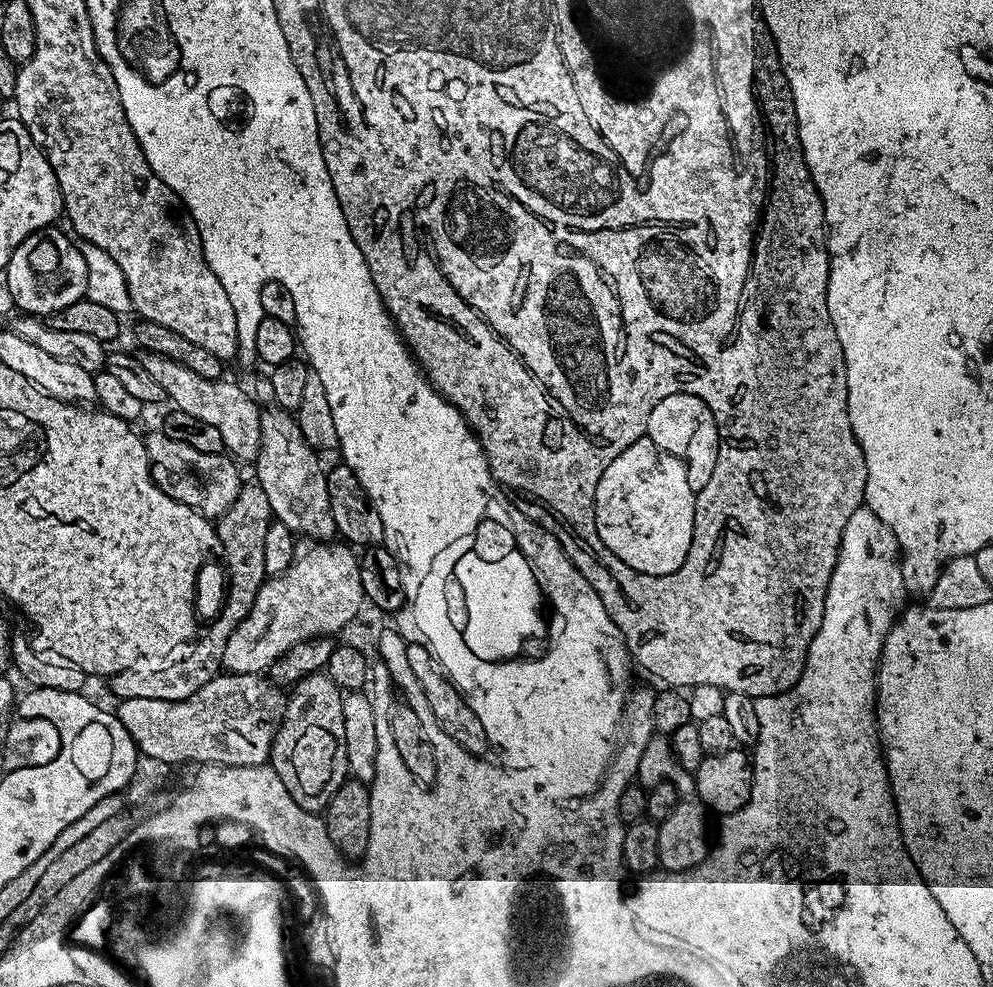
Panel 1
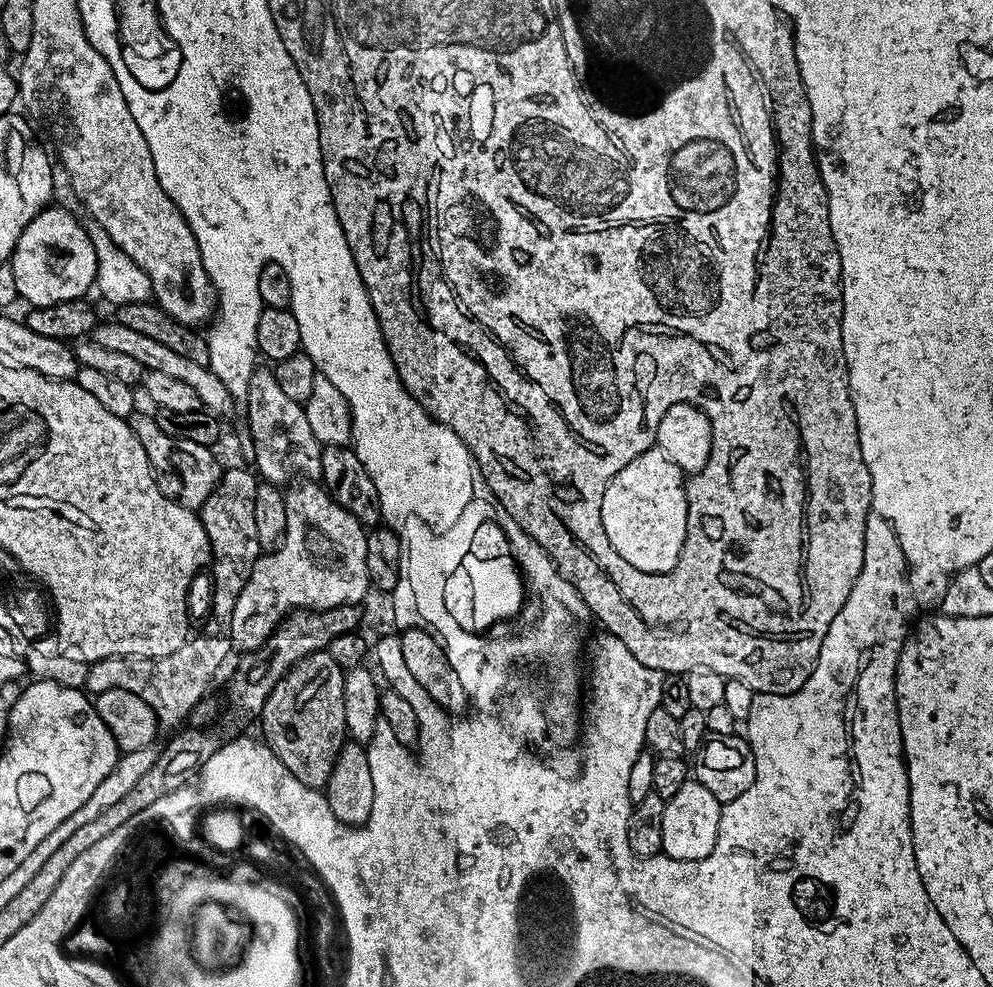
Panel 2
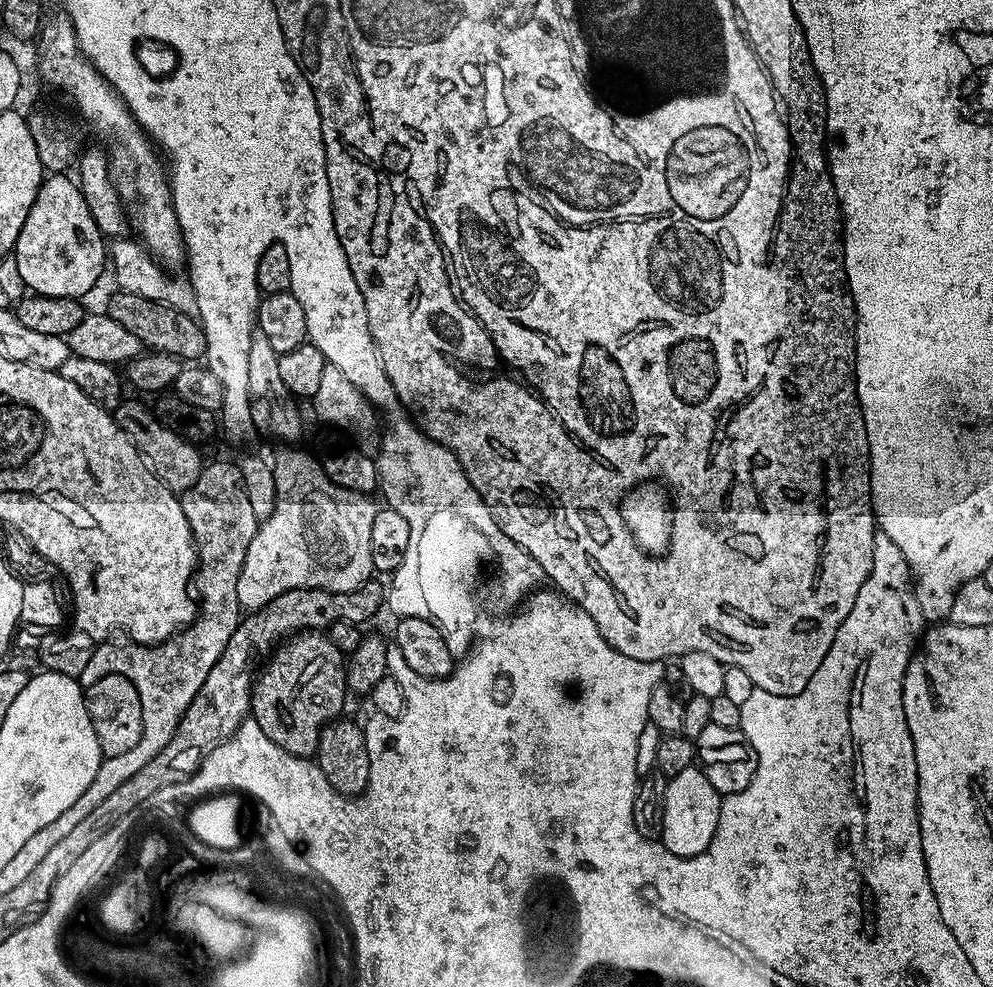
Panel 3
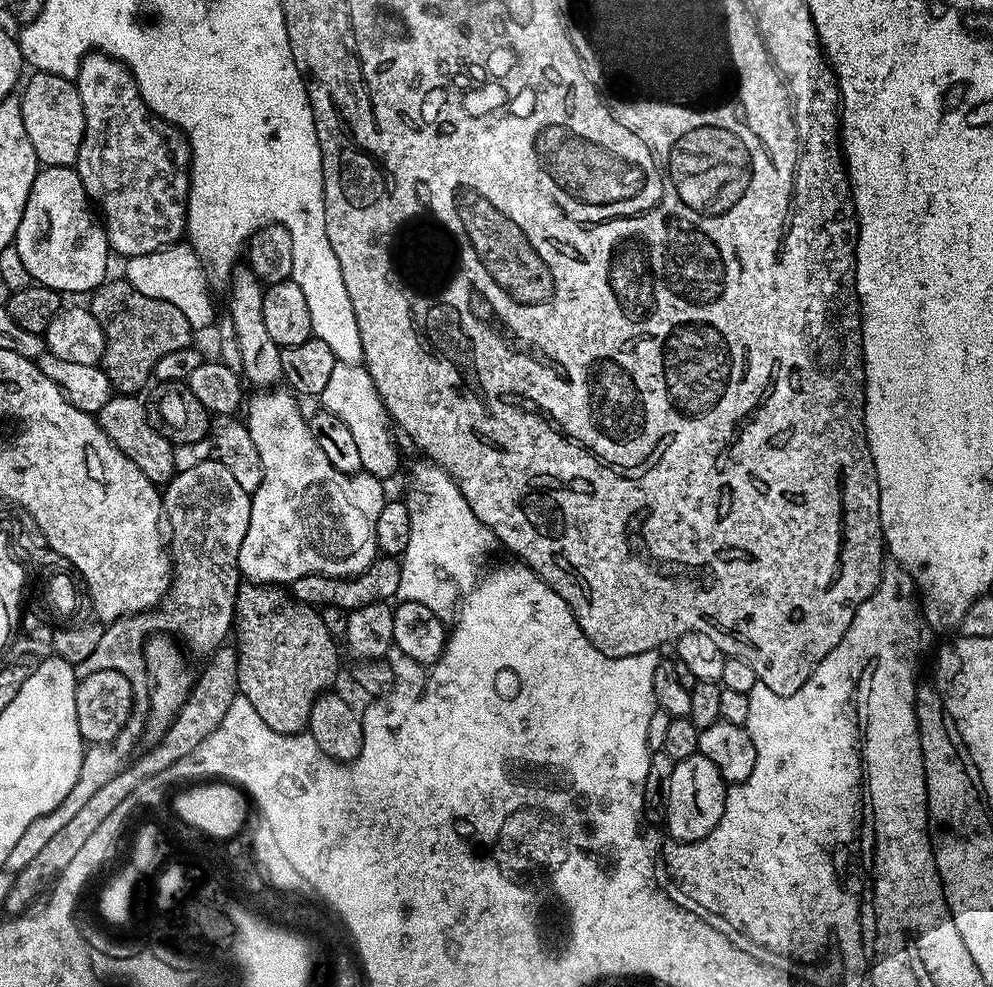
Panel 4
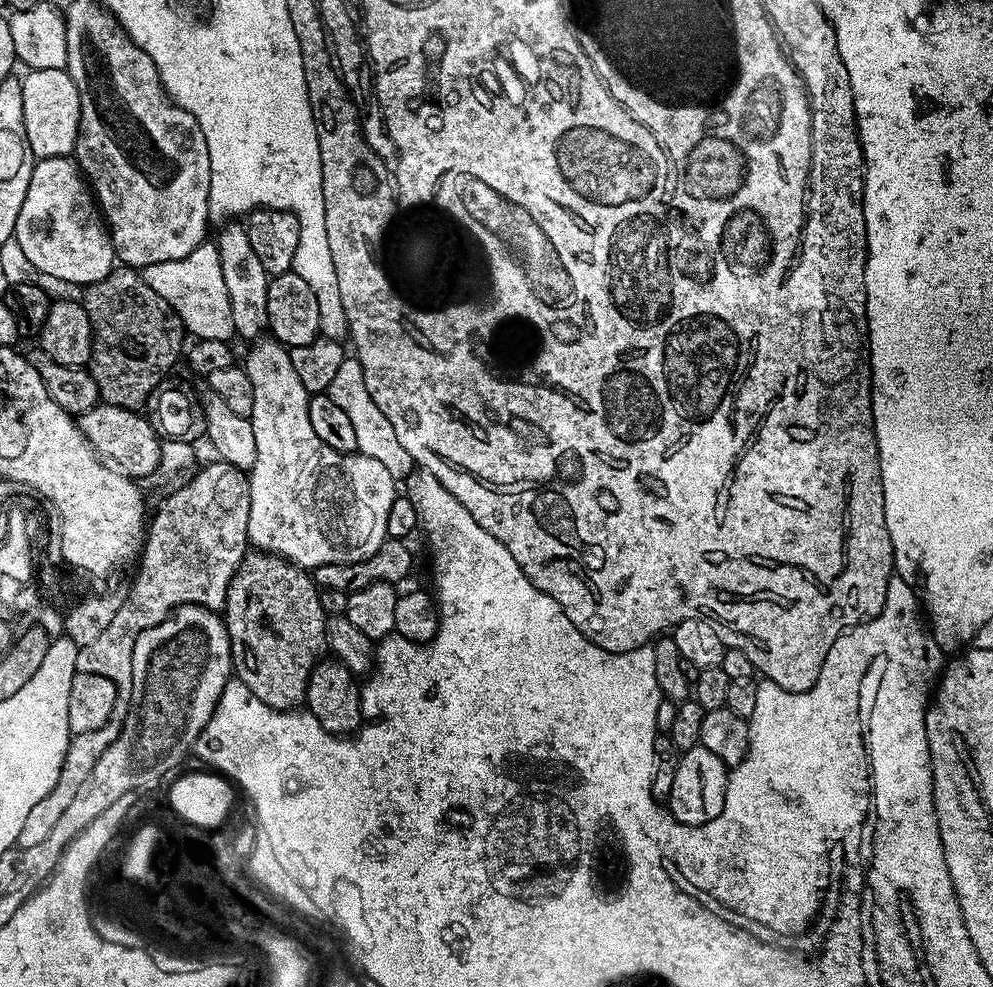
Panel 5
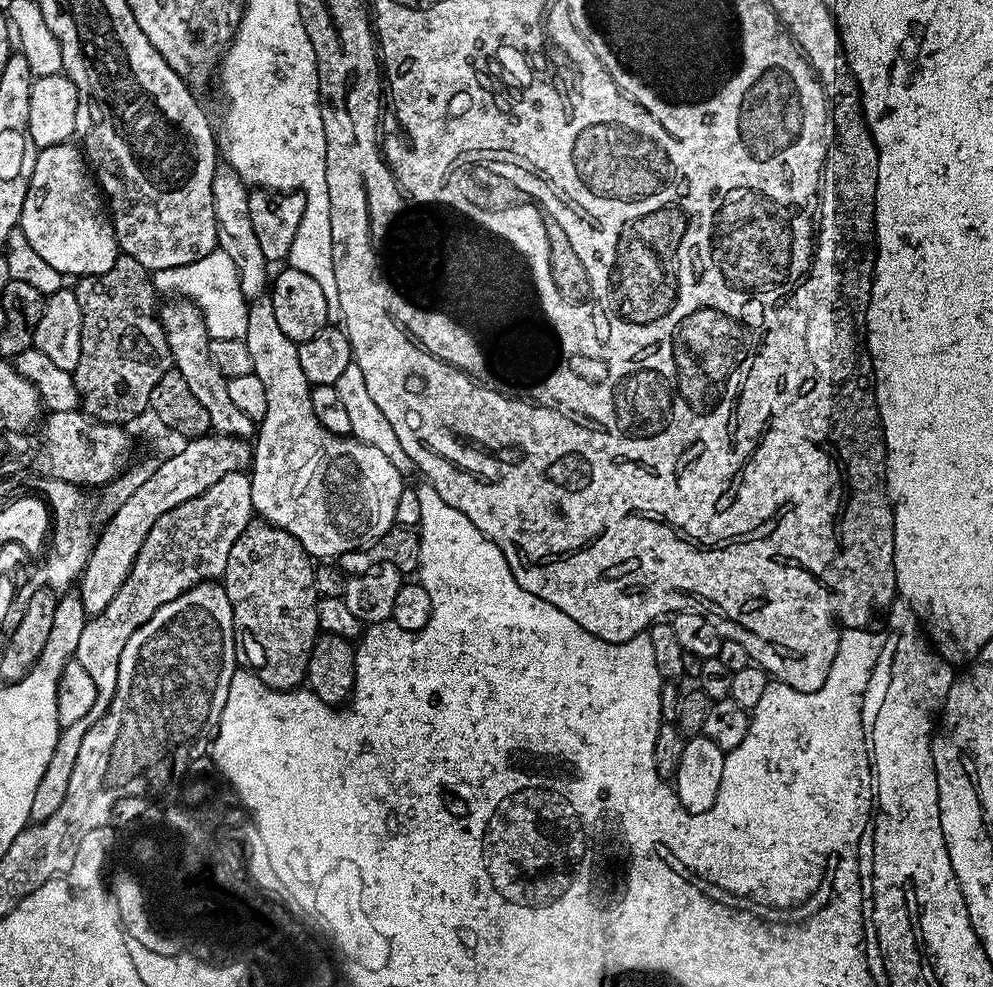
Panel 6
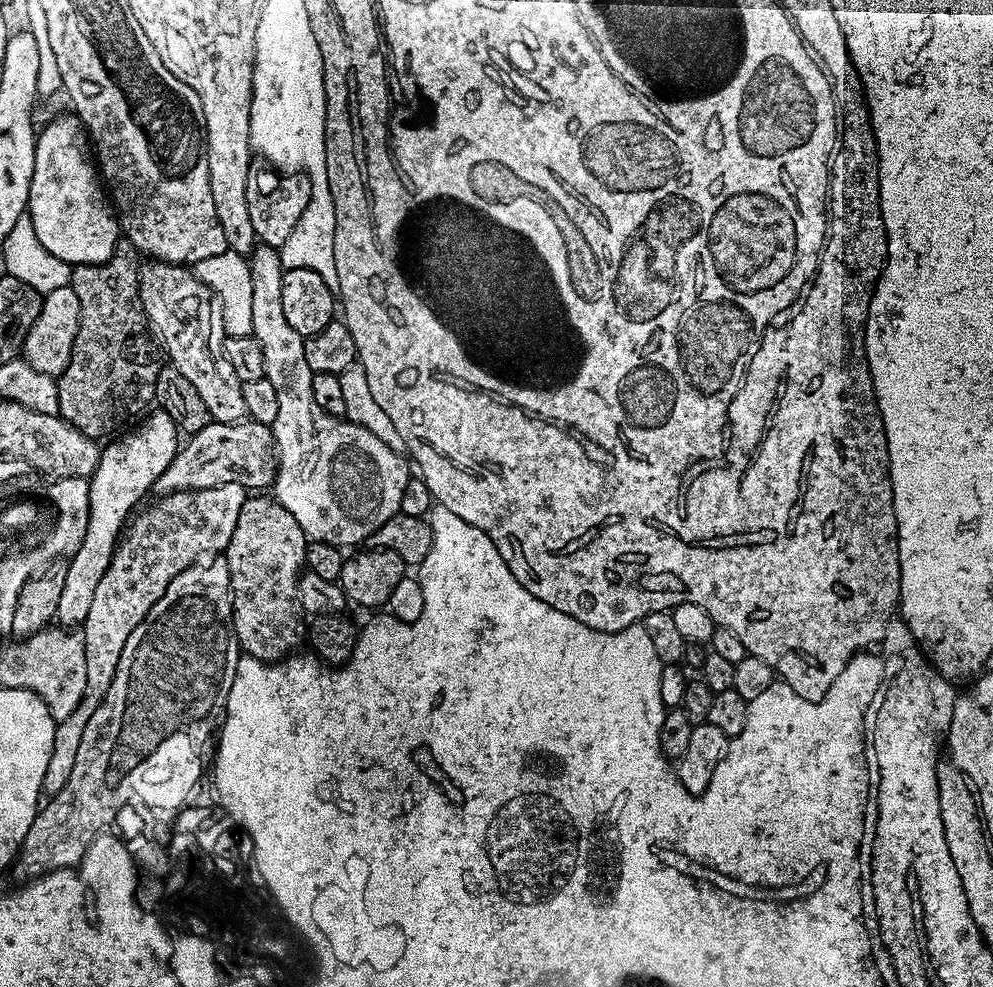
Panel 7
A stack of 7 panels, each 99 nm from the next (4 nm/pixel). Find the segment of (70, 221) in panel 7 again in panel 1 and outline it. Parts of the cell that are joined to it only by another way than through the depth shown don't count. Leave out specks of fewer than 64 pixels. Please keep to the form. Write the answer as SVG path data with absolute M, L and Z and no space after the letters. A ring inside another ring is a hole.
M49 226L38 230L12 249L6 271L10 294L14 294L14 302L21 313L46 318L51 312L62 310L62 306L70 306L70 302L85 299L86 258L82 258L80 244L72 244L73 237L58 229Z

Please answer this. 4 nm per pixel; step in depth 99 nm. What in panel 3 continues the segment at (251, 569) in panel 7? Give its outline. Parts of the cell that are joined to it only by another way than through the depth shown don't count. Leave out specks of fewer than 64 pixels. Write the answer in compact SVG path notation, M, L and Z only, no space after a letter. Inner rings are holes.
M300 630L293 640L285 639L267 657L268 665L255 677L252 685L251 719L258 722L262 734L270 738L282 750L295 756L311 757L318 746L318 738L327 724L341 715L344 708L344 696L349 695L348 682L344 678L346 667L345 653L334 646L327 634L320 630Z

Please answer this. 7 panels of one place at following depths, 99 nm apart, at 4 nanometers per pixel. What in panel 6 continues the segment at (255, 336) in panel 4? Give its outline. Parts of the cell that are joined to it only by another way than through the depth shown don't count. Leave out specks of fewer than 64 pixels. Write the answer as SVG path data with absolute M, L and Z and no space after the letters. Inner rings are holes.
M227 166L217 167L214 174L214 218L216 219L216 243L234 262L234 270L238 270L238 286L245 300L251 302L261 299L270 284L270 262L262 254L262 246L254 234L254 222L250 222L250 206L248 205L249 189L240 174Z

